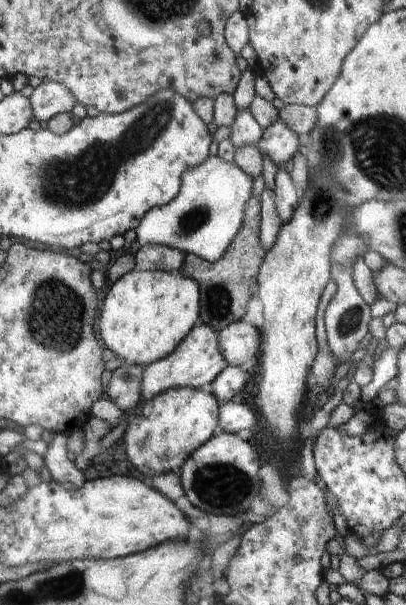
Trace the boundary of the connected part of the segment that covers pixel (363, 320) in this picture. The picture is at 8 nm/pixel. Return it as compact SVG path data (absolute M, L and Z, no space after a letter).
M330 262L329 279L336 285L336 292L324 311L325 339L329 351L343 363L350 359L352 353L358 349L359 342L367 333L367 324L371 319L370 307L362 301L351 279L351 267L340 268L334 262Z

